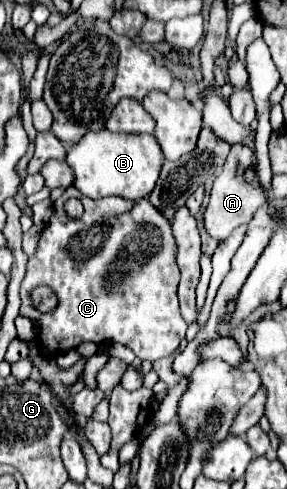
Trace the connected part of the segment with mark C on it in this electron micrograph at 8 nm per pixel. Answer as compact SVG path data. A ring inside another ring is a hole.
M70 187L64 195L54 201L54 213L40 233L40 241L36 253L28 257L26 277L20 285L20 315L34 321L38 327L38 341L50 353L64 353L68 349L76 349L80 343L92 341L96 345L106 341L116 341L130 347L138 359L156 361L162 357L170 357L186 335L186 321L180 315L176 285L180 279L180 271L176 265L176 241L168 219L154 209L148 199L140 199L134 207L118 217L106 217L102 223L94 223L94 201L82 197L78 189ZM76 197L84 205L84 215L80 219L70 219L64 211L64 199ZM38 285L48 285L58 295L58 307L46 315L46 319L34 319L30 305L30 291Z

